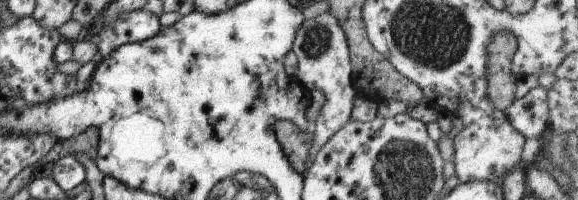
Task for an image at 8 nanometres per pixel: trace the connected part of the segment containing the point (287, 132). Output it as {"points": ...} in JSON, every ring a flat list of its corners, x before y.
{"points":[[279,121,275,124,274,133,285,158,302,175,305,172,304,162,312,143,310,127,308,126,307,129,300,131,289,121]]}

